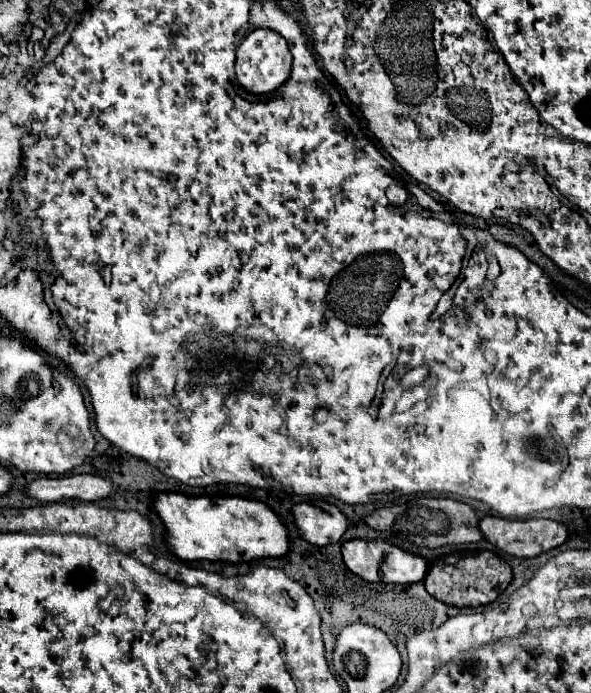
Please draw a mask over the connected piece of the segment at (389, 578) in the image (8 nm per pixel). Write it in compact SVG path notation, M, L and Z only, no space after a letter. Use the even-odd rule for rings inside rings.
M349 540L343 544L343 562L345 566L361 576L367 582L393 582L393 584L413 584L413 582L423 582L425 574L429 572L429 562L419 556L411 554L391 542L385 540Z

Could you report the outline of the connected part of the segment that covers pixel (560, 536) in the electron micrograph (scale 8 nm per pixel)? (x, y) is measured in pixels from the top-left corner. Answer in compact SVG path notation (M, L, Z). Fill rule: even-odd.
M485 516L485 518L481 518L479 526L489 542L493 542L497 548L505 550L507 554L521 556L521 558L539 556L541 552L561 546L569 538L567 526L561 522L555 522L555 520L507 520L507 518L499 518L499 516Z

